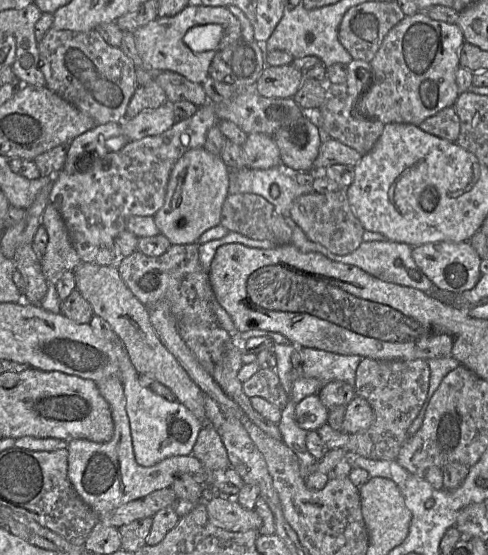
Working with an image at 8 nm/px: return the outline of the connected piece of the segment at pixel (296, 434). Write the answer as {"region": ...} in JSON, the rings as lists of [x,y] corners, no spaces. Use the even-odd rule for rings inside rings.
{"region":[[[288,402],[282,409],[281,420],[277,424],[282,435],[282,442],[298,457],[301,465],[301,474],[305,477],[305,468],[317,461],[307,450],[306,436],[308,431],[300,428],[295,421],[295,404]]]}

